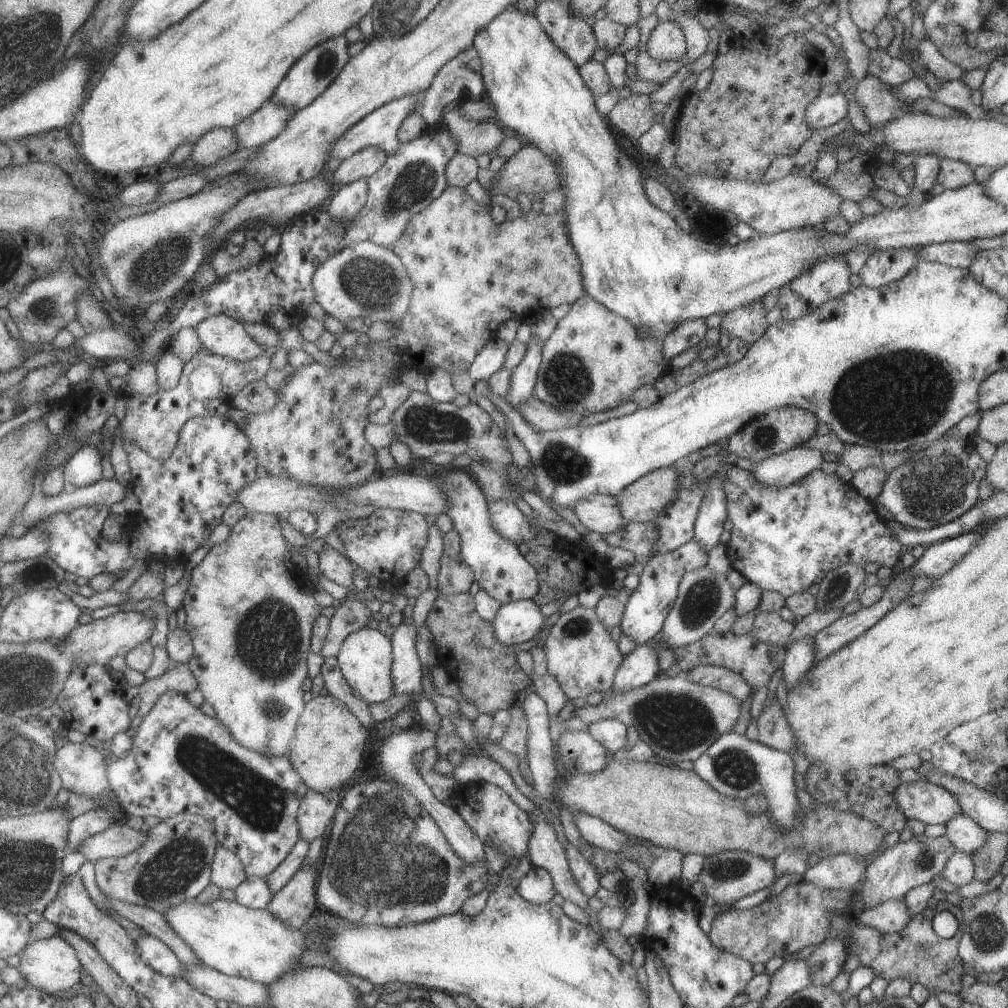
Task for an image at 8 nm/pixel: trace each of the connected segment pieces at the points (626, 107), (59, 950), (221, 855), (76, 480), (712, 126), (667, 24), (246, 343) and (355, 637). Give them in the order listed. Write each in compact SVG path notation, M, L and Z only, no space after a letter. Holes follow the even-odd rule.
M639 93L619 99L606 116L609 124L631 141L639 138L654 123L649 97Z
M60 936L30 941L18 954L18 957L17 971L33 988L45 991L47 994L53 994L53 992L59 991L67 992L67 990L79 985L80 962L77 960L75 950Z
M217 844L211 860L210 883L220 889L234 890L245 880L245 877L246 874L241 861L233 852L223 848L221 844Z
M85 444L67 459L63 468L63 480L73 487L93 484L102 478L101 454L93 444Z
M763 31L755 32L755 40L748 40L755 48L749 42L743 42L743 46L733 43L725 54L717 54L710 66L712 77L707 88L693 91L685 102L681 102L673 132L677 135L674 161L686 176L709 174L715 178L759 182L777 156L793 156L813 134L803 116L808 104L822 94L819 84L825 61L823 55L801 33L791 32L779 39L763 38L761 42L759 36L763 36ZM709 130L721 132L719 148L705 140L705 132Z
M659 21L650 31L646 52L653 60L684 60L686 50L683 30L675 21Z
M224 314L203 319L195 326L201 344L211 355L219 355L234 361L253 360L270 356L271 349L255 343L243 330L243 325Z
M369 627L352 632L342 640L335 657L349 688L357 692L366 703L379 704L393 694L390 675L392 646L389 638L382 632Z

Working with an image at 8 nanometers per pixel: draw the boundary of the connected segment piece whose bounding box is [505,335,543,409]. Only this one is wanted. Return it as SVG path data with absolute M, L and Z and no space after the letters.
M532 335L526 343L526 347L527 350L525 350L521 362L515 368L510 369L509 392L505 394L506 402L514 409L517 404L525 402L529 396L533 395L543 342L537 336Z

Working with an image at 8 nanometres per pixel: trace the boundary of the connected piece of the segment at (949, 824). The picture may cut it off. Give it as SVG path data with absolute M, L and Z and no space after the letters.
M959 812L951 820L947 820L944 826L945 838L953 844L953 848L968 855L979 850L979 846L985 844L985 840L987 840L985 831L963 812Z

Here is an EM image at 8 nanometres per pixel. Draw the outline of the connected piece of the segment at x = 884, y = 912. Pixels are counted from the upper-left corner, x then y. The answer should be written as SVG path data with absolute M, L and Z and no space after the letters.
M903 899L887 900L875 908L863 910L857 922L883 934L898 933L909 922L910 916Z

